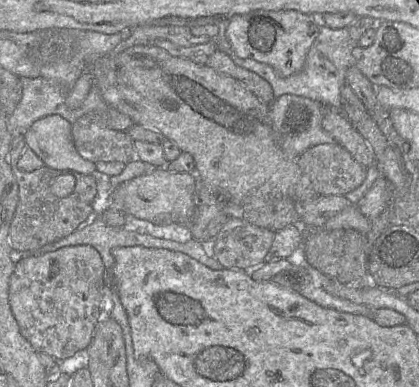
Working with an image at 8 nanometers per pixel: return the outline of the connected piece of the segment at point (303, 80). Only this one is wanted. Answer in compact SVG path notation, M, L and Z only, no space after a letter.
M225 19L218 23L219 32L217 36L212 39L215 41L216 50L218 49L226 53L236 65L254 72L266 80L271 85L275 98L278 98L281 95L291 94L317 101L328 106L330 109L340 109L341 89L346 83L346 72L348 68L356 63L356 59L352 55L352 48L357 45L357 43L350 40L347 27L330 28L326 25L320 26L319 33L309 49L303 68L291 76L281 77L271 66L257 62L253 59L239 58L234 53L232 46L226 37L226 29L229 20L230 19Z

